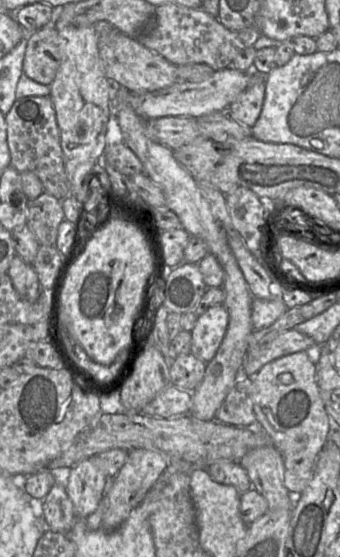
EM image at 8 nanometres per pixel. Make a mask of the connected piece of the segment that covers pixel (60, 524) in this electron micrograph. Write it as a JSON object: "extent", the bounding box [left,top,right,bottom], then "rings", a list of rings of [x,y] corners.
{"extent":[43,481,77,533],"rings":[[[57,481],[43,499],[43,512],[48,530],[68,533],[77,516],[64,485]]]}

